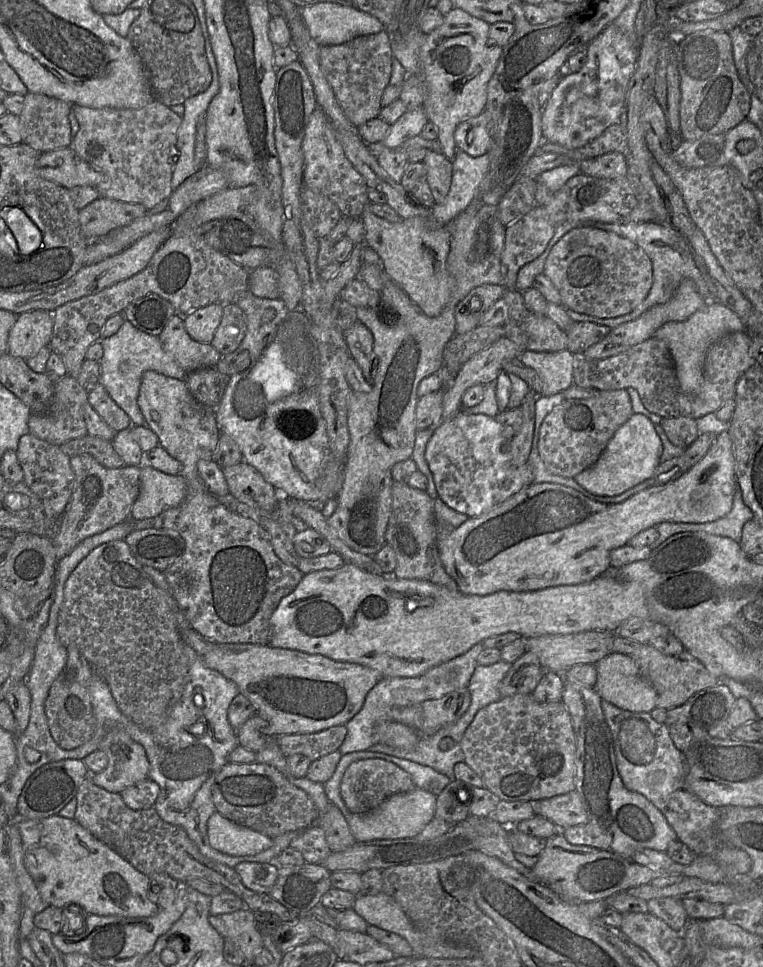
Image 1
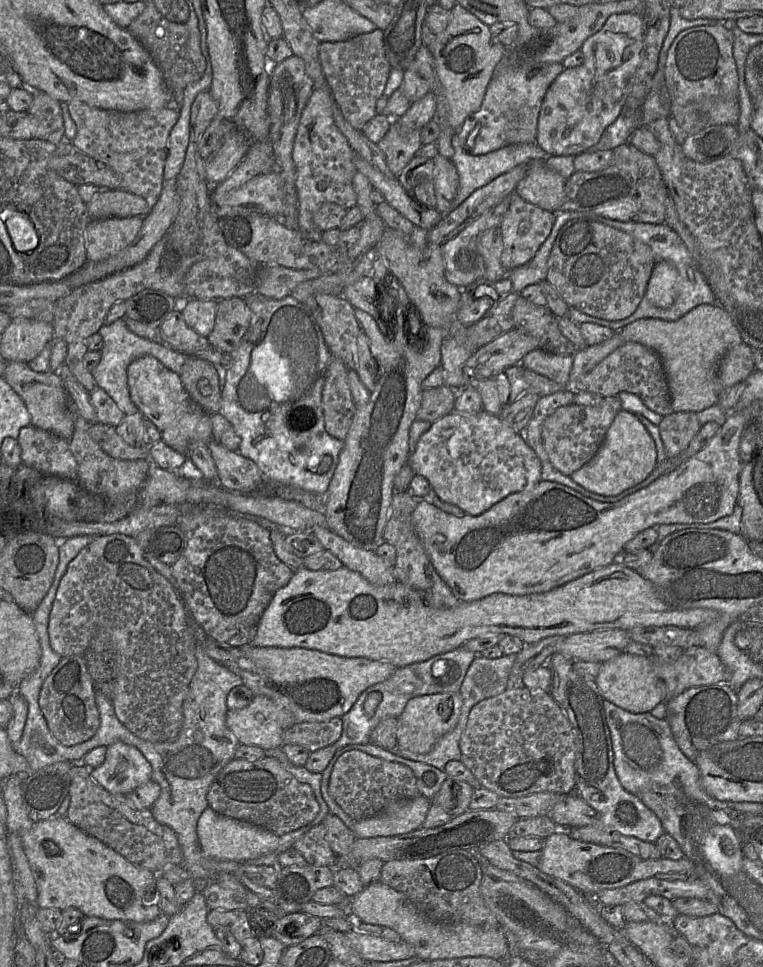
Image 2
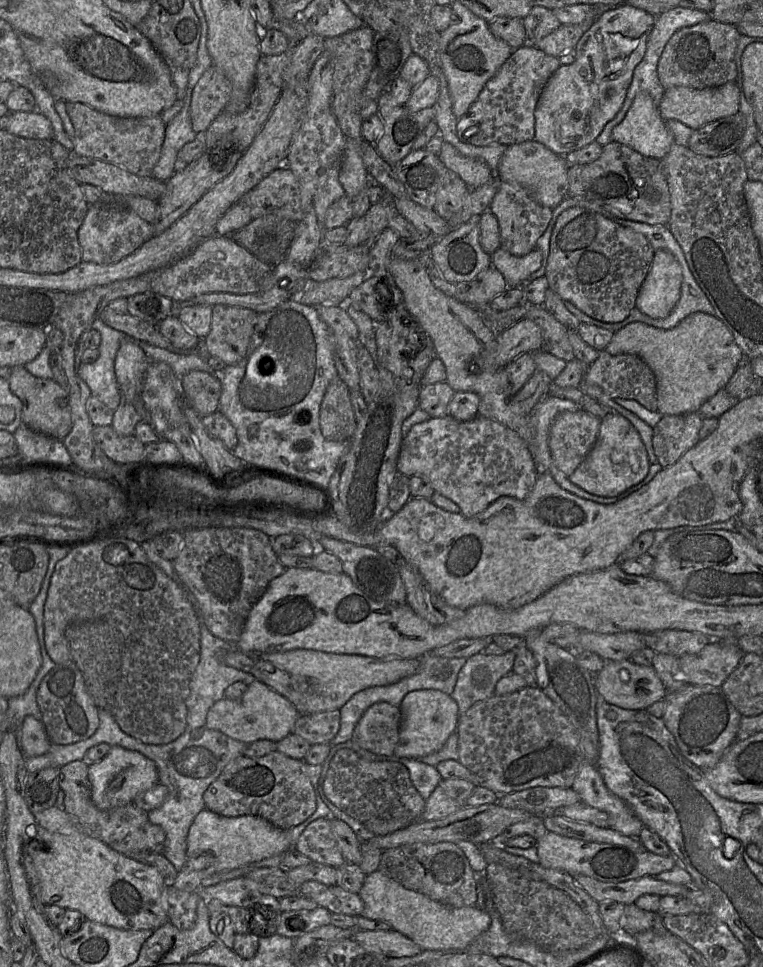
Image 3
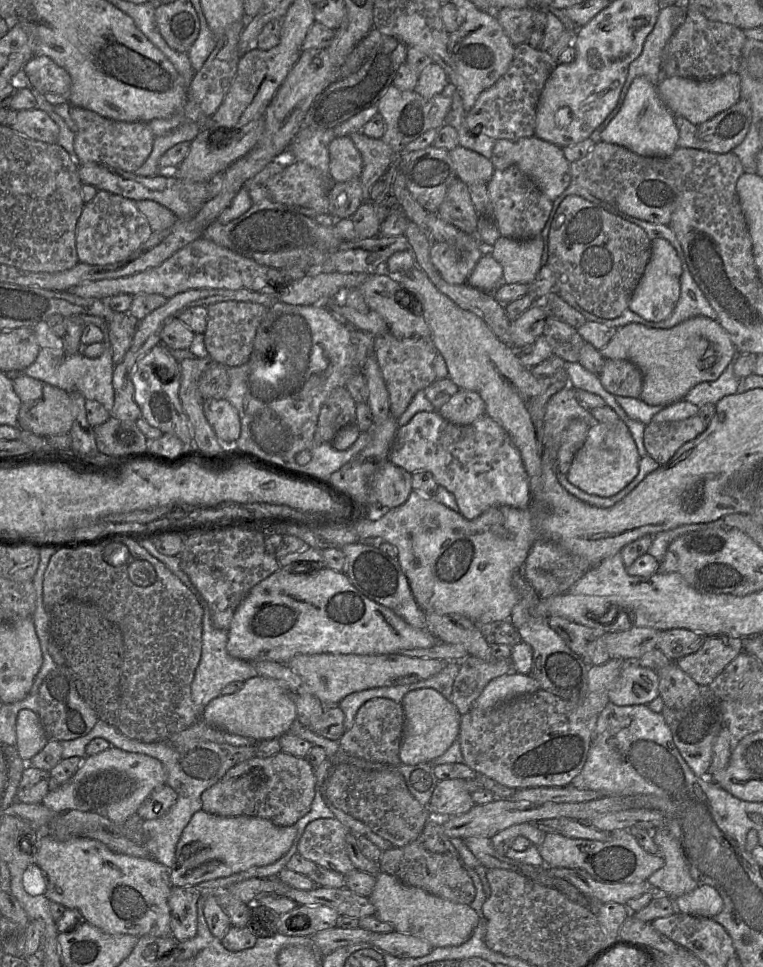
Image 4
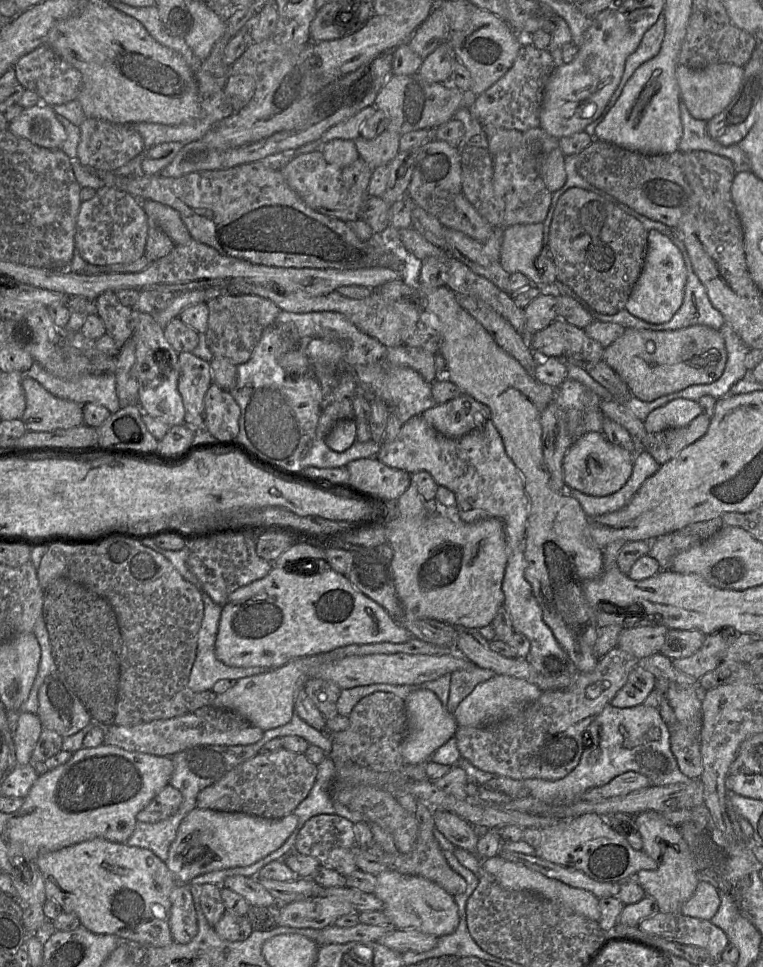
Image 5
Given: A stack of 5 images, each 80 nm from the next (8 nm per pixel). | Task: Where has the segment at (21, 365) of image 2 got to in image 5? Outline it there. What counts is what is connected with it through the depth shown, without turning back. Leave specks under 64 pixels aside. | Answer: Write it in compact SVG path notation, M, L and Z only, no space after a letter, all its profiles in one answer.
M29 376L21 384L26 398L21 421L26 431L50 432L84 424L82 405L52 395Z

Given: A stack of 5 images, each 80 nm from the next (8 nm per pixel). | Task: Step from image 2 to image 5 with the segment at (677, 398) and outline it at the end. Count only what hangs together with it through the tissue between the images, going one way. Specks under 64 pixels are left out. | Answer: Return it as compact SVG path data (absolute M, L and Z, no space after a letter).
M691 325L668 331L626 328L621 337L605 348L603 359L626 382L631 396L651 402L691 385L716 381L724 371L727 352L719 330L705 325Z

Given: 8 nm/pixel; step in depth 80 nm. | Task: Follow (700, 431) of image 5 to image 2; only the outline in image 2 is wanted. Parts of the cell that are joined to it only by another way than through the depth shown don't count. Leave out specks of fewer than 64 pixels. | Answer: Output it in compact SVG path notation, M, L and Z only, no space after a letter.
M673 412L658 425L667 458L683 453L699 432L701 425L694 412Z

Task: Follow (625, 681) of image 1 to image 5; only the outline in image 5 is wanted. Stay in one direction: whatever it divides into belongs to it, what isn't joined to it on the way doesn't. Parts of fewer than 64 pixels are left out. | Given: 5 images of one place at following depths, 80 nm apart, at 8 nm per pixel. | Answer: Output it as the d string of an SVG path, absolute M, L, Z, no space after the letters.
M636 666L628 675L625 685L618 691L611 701L617 708L630 708L644 704L648 695L655 689L656 677Z

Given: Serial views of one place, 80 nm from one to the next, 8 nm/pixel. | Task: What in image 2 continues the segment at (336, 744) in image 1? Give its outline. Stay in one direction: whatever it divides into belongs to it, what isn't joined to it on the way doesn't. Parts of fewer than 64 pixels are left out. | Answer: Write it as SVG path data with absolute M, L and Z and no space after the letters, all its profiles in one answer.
M334 717L324 722L301 722L284 733L284 744L300 745L313 752L333 745L342 734L342 720Z

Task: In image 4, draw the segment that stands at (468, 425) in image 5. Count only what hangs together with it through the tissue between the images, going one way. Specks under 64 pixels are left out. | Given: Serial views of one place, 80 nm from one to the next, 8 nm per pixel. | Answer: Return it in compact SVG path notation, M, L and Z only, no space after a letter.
M460 390L437 412L449 422L465 426L485 415L485 410L486 404L478 393Z

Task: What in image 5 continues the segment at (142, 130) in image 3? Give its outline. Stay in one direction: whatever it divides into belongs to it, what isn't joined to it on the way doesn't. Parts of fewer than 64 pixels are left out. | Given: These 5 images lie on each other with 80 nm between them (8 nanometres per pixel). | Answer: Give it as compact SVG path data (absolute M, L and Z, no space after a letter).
M85 117L79 128L80 140L76 159L81 165L95 171L116 171L145 149L141 135L132 125Z

